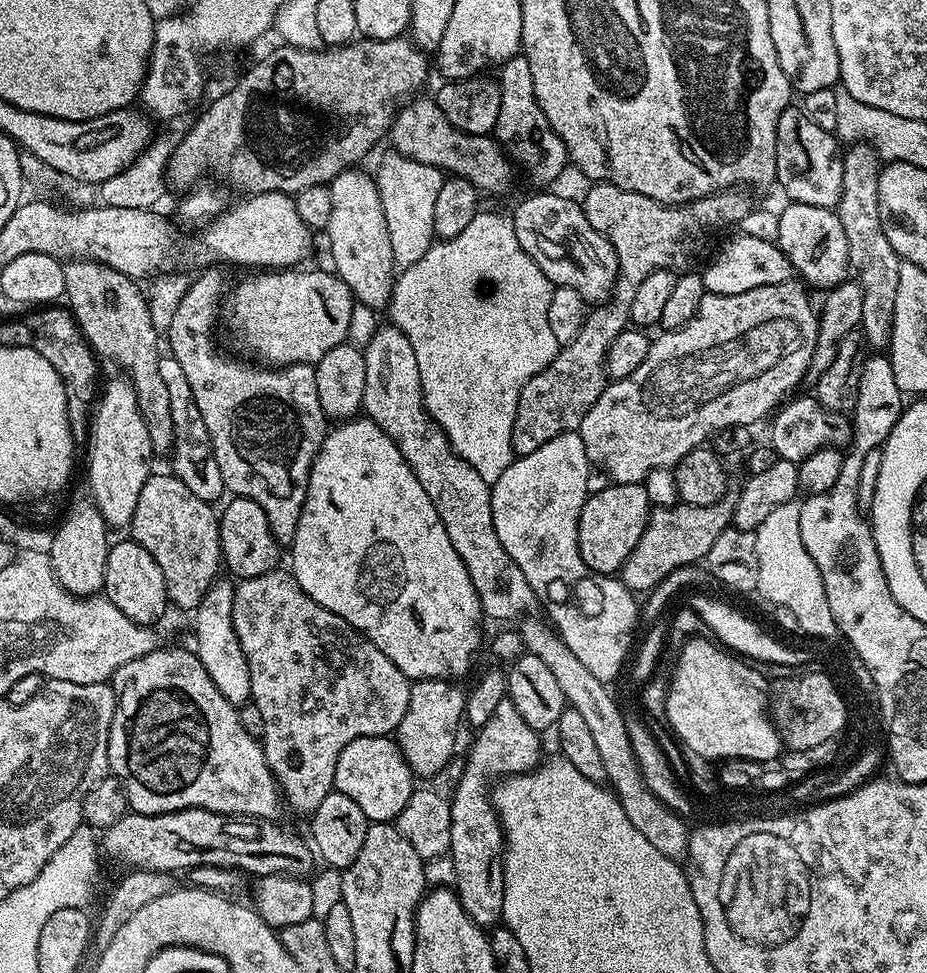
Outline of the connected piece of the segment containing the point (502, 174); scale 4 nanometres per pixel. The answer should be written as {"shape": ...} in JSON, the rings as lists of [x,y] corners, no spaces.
{"shape":[[[420,99],[405,103],[392,121],[390,141],[395,151],[410,160],[439,168],[453,177],[468,179],[474,187],[486,194],[502,192],[511,186],[514,164],[497,140],[488,134],[466,133],[455,128],[435,99]]]}

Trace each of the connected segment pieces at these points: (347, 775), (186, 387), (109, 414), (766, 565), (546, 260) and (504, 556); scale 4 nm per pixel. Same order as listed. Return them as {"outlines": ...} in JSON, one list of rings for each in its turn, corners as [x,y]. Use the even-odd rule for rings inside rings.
{"outlines":[[[[391,735],[363,736],[354,738],[354,742],[350,742],[350,746],[346,746],[346,750],[342,750],[338,756],[332,787],[346,794],[346,798],[354,798],[354,802],[362,806],[362,814],[366,814],[369,822],[386,824],[395,821],[410,801],[414,791],[412,780],[412,767],[400,753],[400,745]]],[[[171,354],[161,355],[158,362],[158,374],[162,374],[166,382],[166,390],[170,390],[170,414],[174,414],[174,442],[170,453],[172,460],[171,475],[176,476],[198,498],[216,502],[226,489],[222,482],[222,470],[218,470],[218,462],[212,453],[212,443],[204,425],[202,414],[194,402],[194,394],[190,394],[190,382],[186,382],[186,374],[182,374],[182,366]]],[[[119,379],[110,381],[105,388],[103,385],[90,420],[90,439],[86,445],[90,499],[112,530],[127,529],[131,525],[138,494],[142,494],[142,486],[153,471],[154,461],[150,434],[146,434],[146,422],[142,422],[138,410],[138,398],[130,381]]],[[[796,500],[778,505],[767,515],[756,530],[758,550],[758,592],[769,600],[772,606],[786,606],[794,618],[798,618],[798,629],[808,636],[828,640],[837,635],[834,614],[830,614],[830,602],[826,602],[826,586],[822,574],[802,544],[800,529],[800,507]]],[[[540,190],[537,196],[528,196],[516,209],[510,212],[514,222],[514,234],[518,234],[518,246],[534,258],[534,262],[546,274],[546,278],[554,286],[578,290],[578,294],[589,305],[604,303],[612,294],[612,287],[616,285],[618,274],[618,258],[614,254],[614,246],[590,222],[586,222],[586,214],[579,203],[576,204],[568,196],[559,196],[556,190]]],[[[395,326],[380,328],[368,340],[368,345],[363,345],[362,351],[366,362],[366,390],[362,412],[369,420],[373,420],[382,431],[391,438],[402,450],[402,458],[414,470],[418,482],[422,482],[422,490],[430,494],[430,502],[434,502],[434,510],[438,510],[438,518],[442,518],[442,526],[446,526],[446,534],[450,534],[450,542],[454,550],[458,550],[458,558],[466,566],[466,574],[470,574],[470,582],[474,582],[474,590],[478,594],[480,611],[485,617],[492,620],[519,621],[532,607],[536,608],[538,601],[526,575],[518,568],[513,558],[510,558],[501,539],[498,538],[494,528],[494,517],[491,514],[490,485],[484,481],[482,474],[470,466],[458,453],[452,449],[446,434],[432,420],[431,414],[424,405],[424,391],[418,374],[418,358],[414,358],[414,346],[410,340]]]]}

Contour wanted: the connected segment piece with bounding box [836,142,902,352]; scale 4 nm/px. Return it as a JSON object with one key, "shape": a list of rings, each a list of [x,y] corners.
{"shape":[[[863,142],[851,145],[844,155],[843,192],[836,207],[839,221],[846,233],[849,267],[858,270],[858,283],[863,288],[861,333],[867,347],[885,351],[893,334],[895,305],[898,298],[901,259],[886,238],[878,198],[878,178],[882,161],[871,145]]]}

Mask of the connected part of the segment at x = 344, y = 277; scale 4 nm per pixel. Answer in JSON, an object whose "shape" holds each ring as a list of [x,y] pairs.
{"shape":[[[360,170],[344,171],[328,185],[330,202],[334,205],[326,229],[328,248],[332,251],[331,267],[340,280],[346,282],[359,303],[361,300],[368,308],[384,310],[392,300],[394,269],[397,265],[391,252],[386,213],[376,181],[371,175],[356,171]]]}

